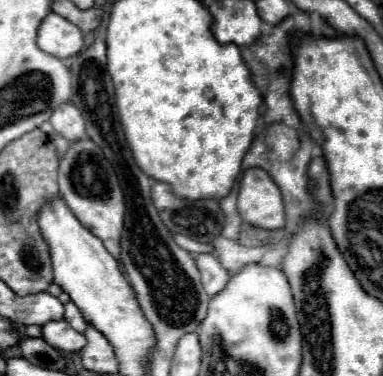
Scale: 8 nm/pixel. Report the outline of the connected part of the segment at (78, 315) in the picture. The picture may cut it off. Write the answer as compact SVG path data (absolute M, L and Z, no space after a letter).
M69 301L69 303L65 305L65 319L67 319L67 321L71 323L71 327L75 327L79 333L83 333L85 327L87 327L87 321L85 321L83 313L79 311L79 307L77 307L73 301Z

